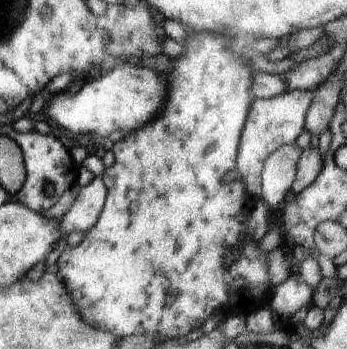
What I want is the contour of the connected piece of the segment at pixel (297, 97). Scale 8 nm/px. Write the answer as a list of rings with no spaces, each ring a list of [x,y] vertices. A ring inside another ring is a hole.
[[[287,90],[281,95],[269,99],[254,99],[249,107],[246,122],[243,125],[239,153],[237,156],[236,177],[241,179],[246,193],[255,197],[262,187],[261,174],[267,156],[287,144],[293,144],[297,137],[306,130],[305,115],[315,99],[315,91]]]

